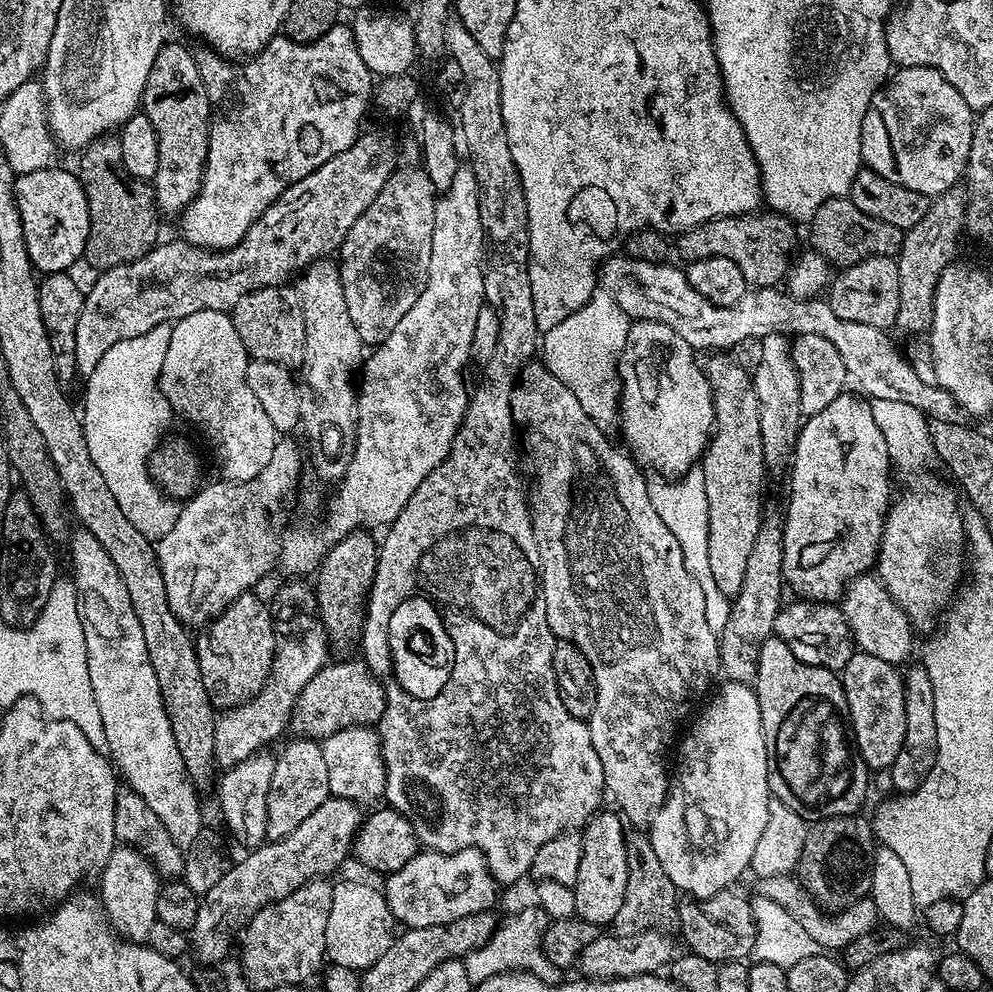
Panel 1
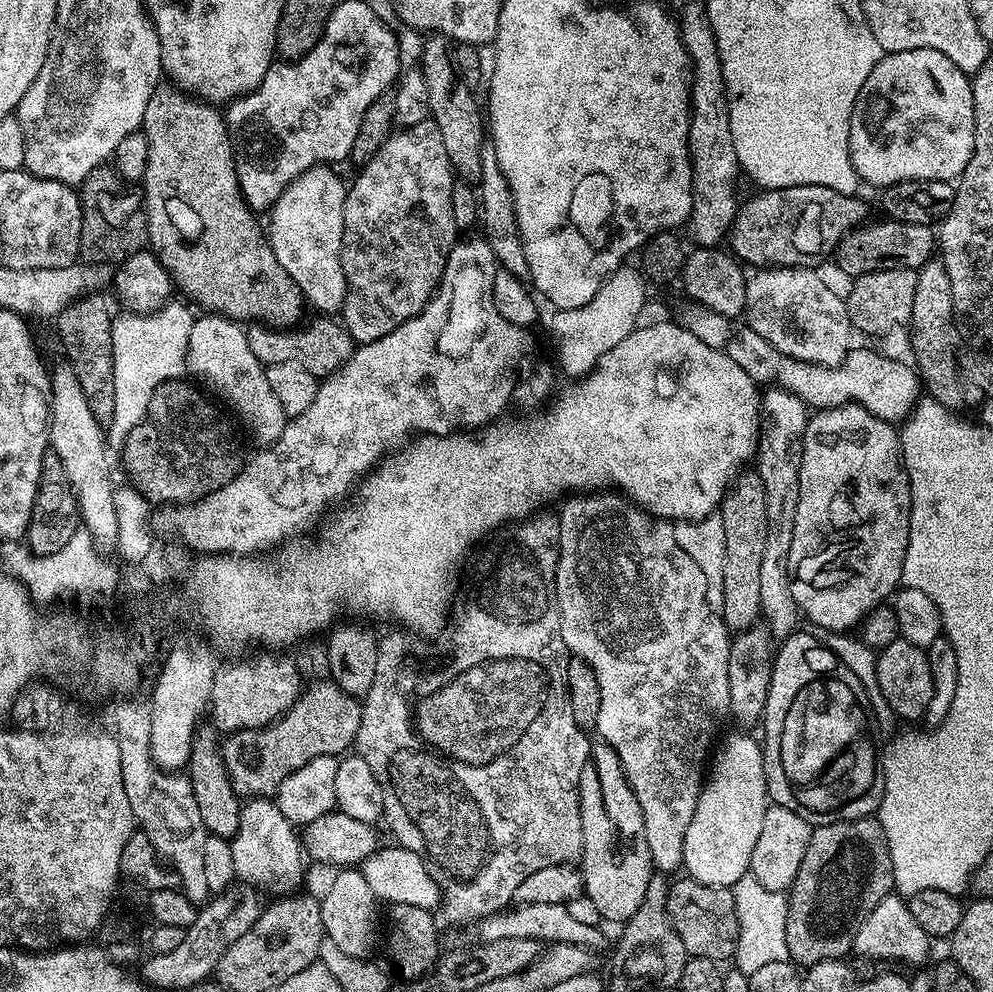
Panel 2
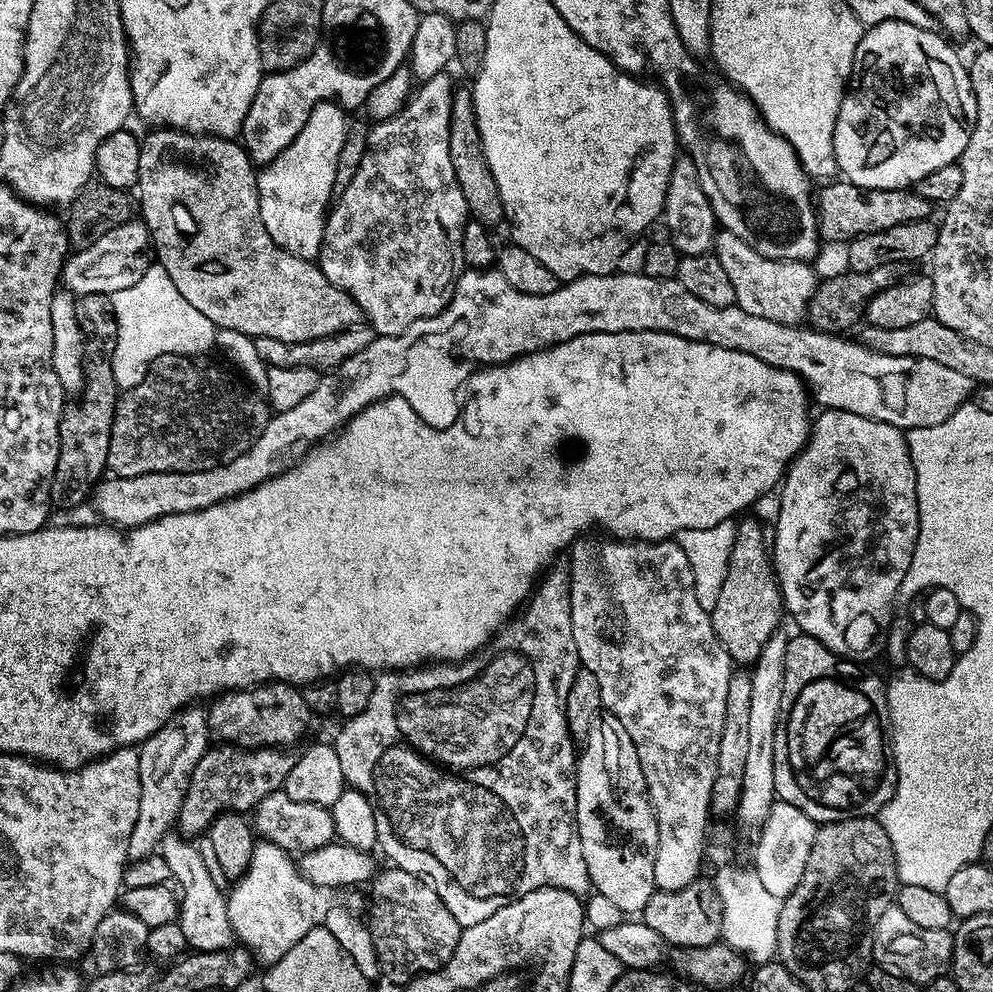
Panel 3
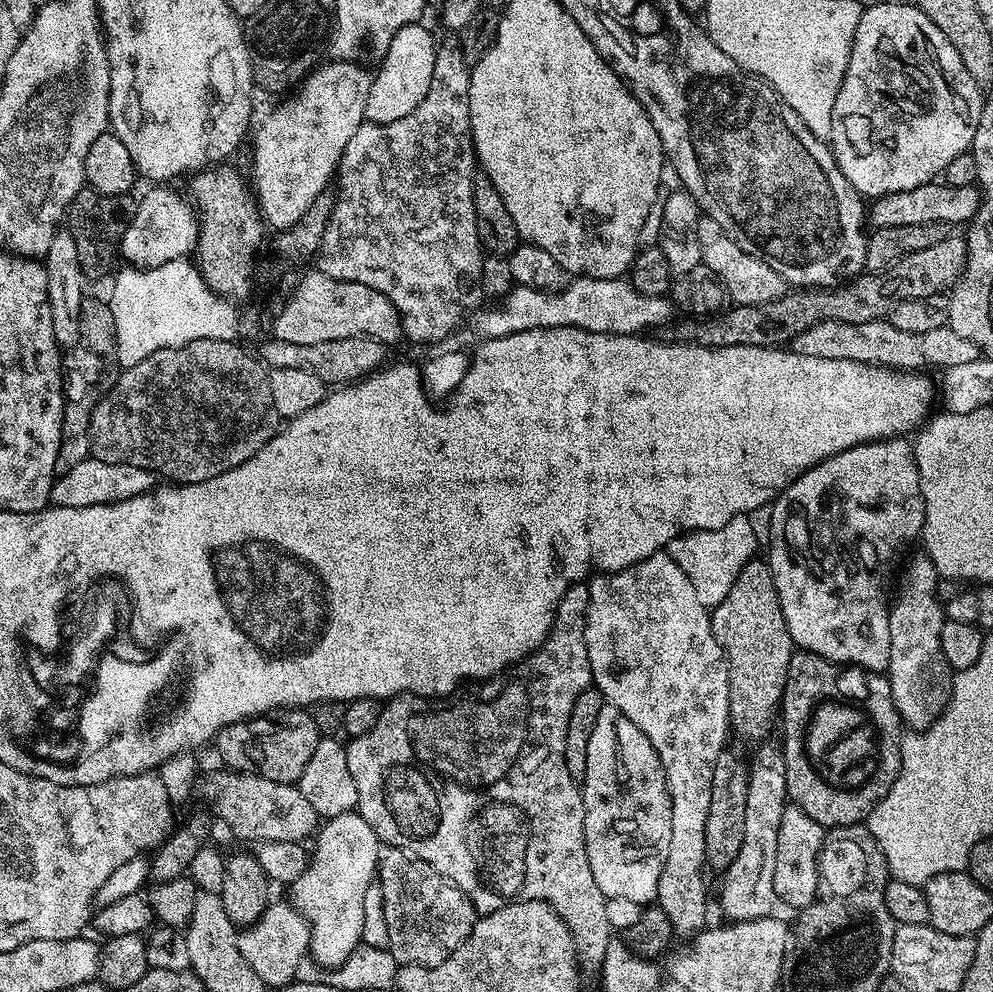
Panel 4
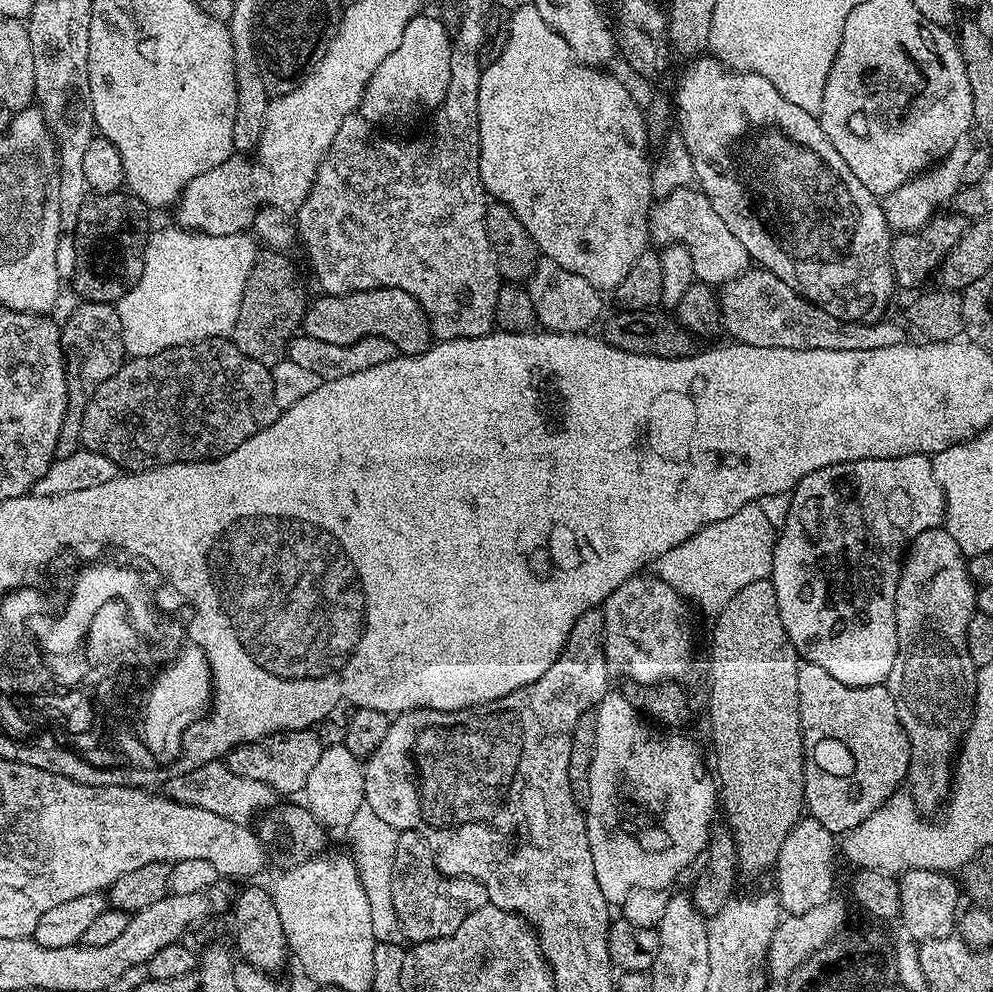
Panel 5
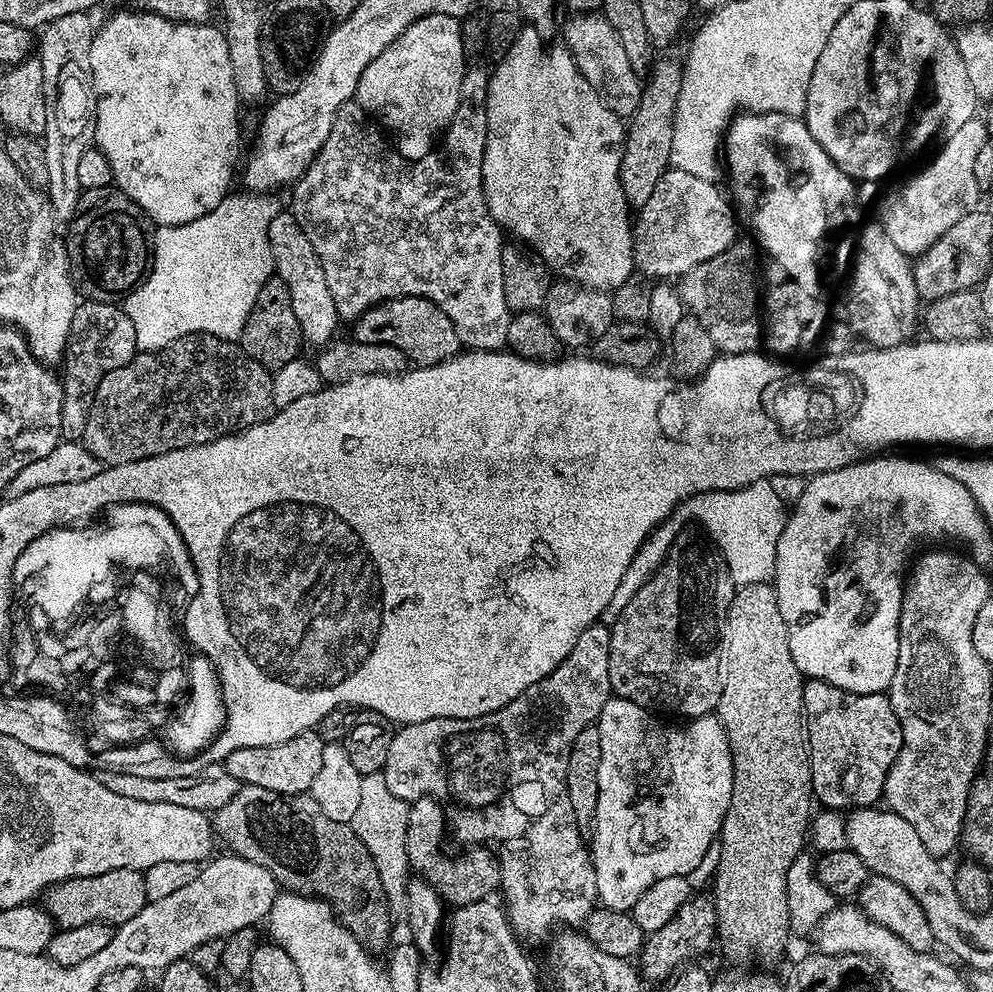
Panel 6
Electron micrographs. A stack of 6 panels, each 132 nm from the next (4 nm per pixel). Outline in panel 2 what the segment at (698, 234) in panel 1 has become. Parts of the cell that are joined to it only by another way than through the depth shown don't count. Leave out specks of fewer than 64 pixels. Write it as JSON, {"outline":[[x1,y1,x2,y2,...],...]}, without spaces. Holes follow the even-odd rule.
{"outline":[[826,186,770,188,755,194,737,207,730,231,731,255,748,266,816,268,819,260,835,253,843,236,869,219,859,195,847,196]]}

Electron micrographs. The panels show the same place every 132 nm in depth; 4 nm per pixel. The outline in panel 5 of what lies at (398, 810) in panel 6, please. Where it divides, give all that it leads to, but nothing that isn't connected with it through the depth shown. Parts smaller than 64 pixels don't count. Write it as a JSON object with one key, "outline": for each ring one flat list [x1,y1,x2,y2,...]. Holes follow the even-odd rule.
{"outline":[[363,802,361,806,358,806,357,813,354,814,354,820,348,823,346,835,351,841,352,849,350,850,356,861,356,868,359,870,359,878,366,892,366,898,369,899,376,941,383,944,397,943,402,933,392,894,394,854,396,854,399,833,388,823,382,821,382,818,379,818,378,814,370,808,369,803]]}

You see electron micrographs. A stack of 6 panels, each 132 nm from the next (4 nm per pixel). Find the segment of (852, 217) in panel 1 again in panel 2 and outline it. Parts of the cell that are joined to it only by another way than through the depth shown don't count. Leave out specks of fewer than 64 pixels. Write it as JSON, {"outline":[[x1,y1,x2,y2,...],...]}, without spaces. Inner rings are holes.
{"outline":[[887,218,881,221,881,224,868,222,861,227,853,228,836,245,834,261,836,260,837,266,848,275,848,278,865,276,878,270,919,270,937,251,938,236,929,225,898,222]]}

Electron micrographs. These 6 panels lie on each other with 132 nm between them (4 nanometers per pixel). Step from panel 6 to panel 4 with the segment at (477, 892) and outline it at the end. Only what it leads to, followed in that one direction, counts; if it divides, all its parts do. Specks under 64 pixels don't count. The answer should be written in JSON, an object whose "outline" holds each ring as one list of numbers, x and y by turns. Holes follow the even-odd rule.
{"outline":[[400,848,383,849,377,865,378,893,383,898,383,912,388,929,387,950,399,965,422,965,433,968,441,965,469,936,476,925,478,909,473,906,469,896,454,887,434,870,428,862,411,855]]}

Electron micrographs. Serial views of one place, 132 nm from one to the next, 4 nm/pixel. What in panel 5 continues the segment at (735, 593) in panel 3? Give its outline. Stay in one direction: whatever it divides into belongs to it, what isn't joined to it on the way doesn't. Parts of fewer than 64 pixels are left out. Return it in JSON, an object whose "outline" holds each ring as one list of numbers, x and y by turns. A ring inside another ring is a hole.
{"outline":[[771,579,750,582,726,602,726,606,715,617,712,628,712,689,708,692,708,700,712,705,708,708,708,728,712,731,712,752,716,755,715,779,718,781,718,804,725,816,726,827,732,833,736,849,738,850,739,871,749,872,756,876,759,872,771,873,776,866,778,850,782,850,782,842,786,842,786,834,794,830,796,823,802,819,806,812,804,802,804,735,800,729,800,715,798,714,798,670,802,663,796,655,796,648,786,634,786,626,782,626,782,618,778,610,778,598]]}

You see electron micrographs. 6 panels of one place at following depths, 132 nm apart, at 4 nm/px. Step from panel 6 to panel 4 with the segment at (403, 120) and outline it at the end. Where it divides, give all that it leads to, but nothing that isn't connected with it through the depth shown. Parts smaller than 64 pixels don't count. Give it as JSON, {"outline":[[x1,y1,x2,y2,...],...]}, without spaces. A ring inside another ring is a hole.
{"outline":[[423,23,403,26,390,42,388,48,383,49,384,61,380,69,375,69,370,94,366,94,366,110,364,119,369,124,385,124,398,122,398,118,406,118,422,98,430,90,430,82,434,78,434,58,438,47,437,37,432,37]]}

